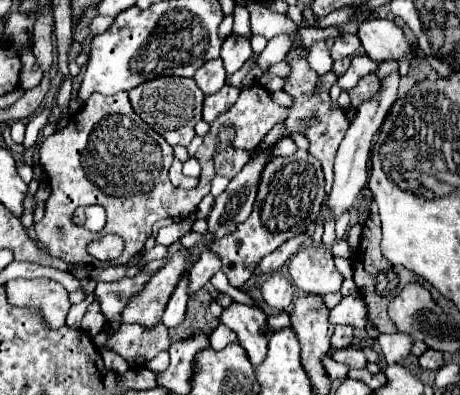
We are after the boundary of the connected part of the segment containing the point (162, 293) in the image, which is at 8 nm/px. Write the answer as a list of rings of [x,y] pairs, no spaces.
[[[184,256],[172,258],[162,270],[158,270],[144,288],[128,300],[128,306],[122,312],[122,323],[138,323],[142,326],[154,326],[160,322],[160,316],[166,308],[166,302],[178,282],[178,278],[190,268],[190,262]]]

